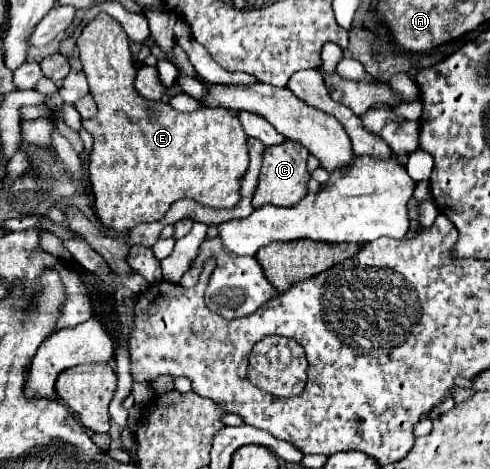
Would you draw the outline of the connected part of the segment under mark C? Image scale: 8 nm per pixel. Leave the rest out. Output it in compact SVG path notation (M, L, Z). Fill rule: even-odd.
M283 142L277 146L265 148L265 158L263 158L263 168L261 168L261 178L259 186L253 196L253 208L263 206L263 204L275 204L275 206L293 206L307 194L307 182L309 182L309 172L305 168L307 164L307 150L297 144L297 142Z

